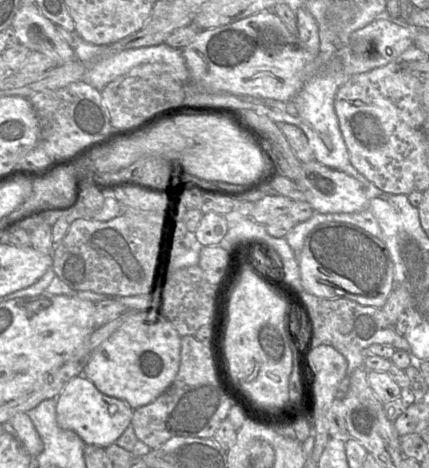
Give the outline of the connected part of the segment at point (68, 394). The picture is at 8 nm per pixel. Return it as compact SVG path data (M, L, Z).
M84 376L71 378L56 397L56 420L58 425L79 435L86 445L106 448L116 440L131 424L134 409L115 397L100 392Z

